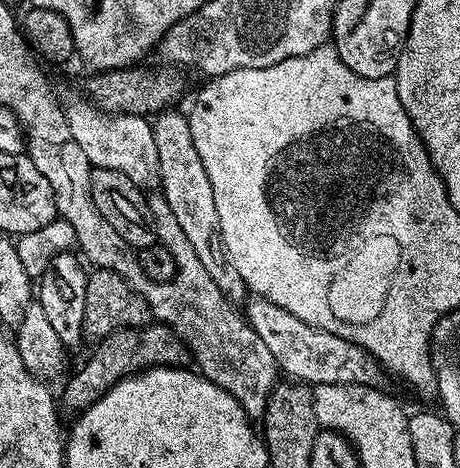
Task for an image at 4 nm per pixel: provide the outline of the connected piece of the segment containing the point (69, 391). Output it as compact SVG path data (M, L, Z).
M152 321L145 327L126 327L109 333L94 344L95 352L87 359L87 364L63 387L61 407L64 412L78 413L91 407L113 383L132 375L151 370L152 367L174 367L183 369L188 366L189 352L183 338L165 324Z

